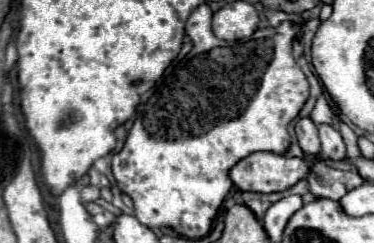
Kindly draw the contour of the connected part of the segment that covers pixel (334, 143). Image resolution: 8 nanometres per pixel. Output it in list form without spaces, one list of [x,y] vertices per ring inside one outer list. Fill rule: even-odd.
[[[318,125],[318,136],[321,143],[321,153],[338,161],[346,155],[346,145],[342,141],[340,131],[334,125]]]

